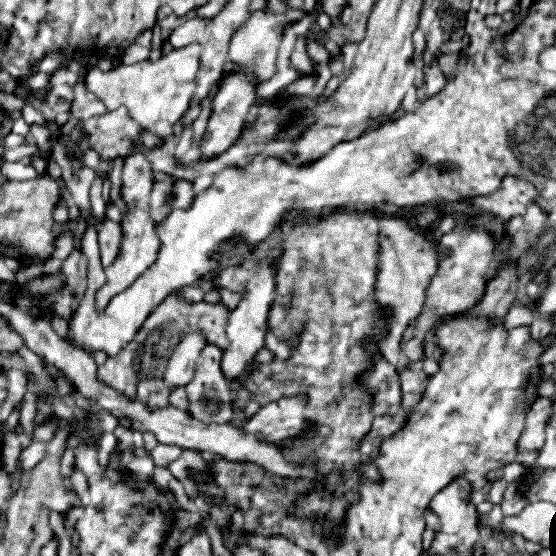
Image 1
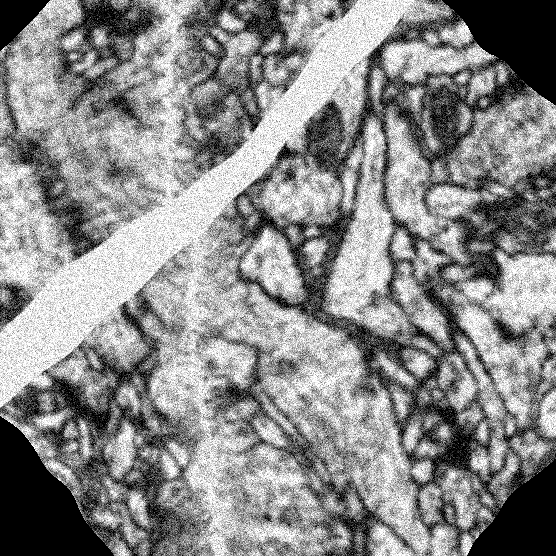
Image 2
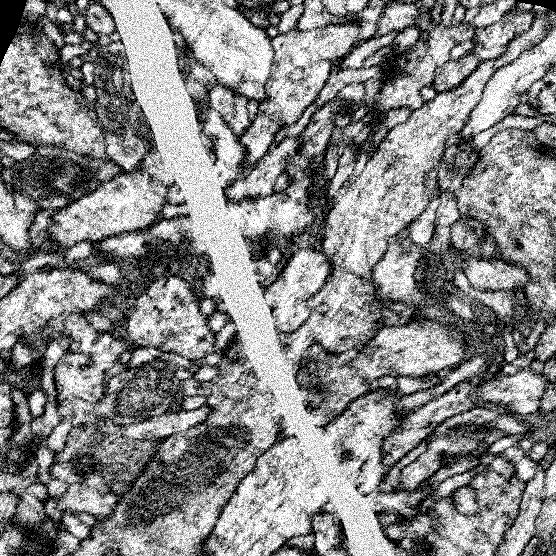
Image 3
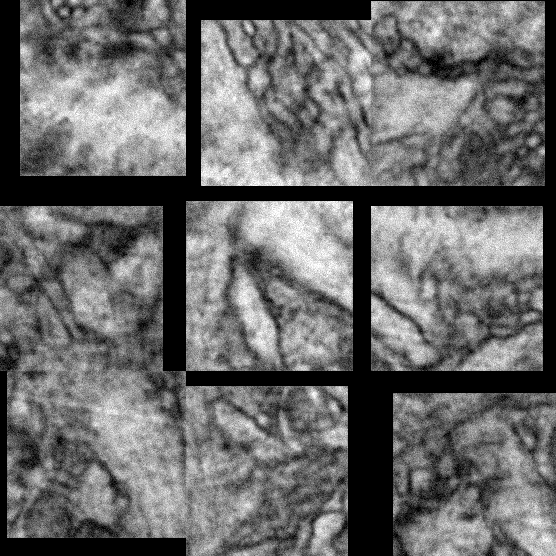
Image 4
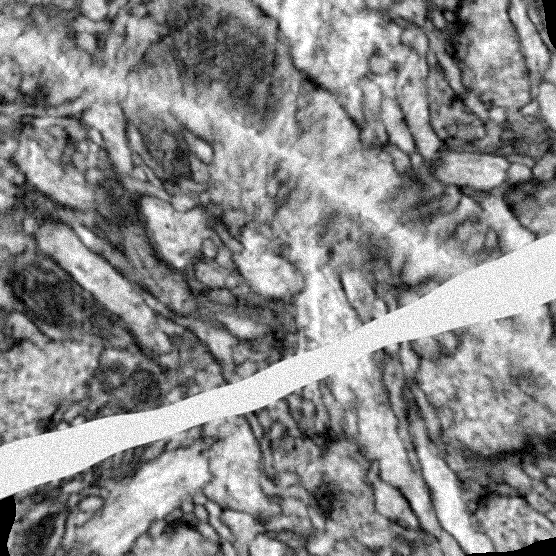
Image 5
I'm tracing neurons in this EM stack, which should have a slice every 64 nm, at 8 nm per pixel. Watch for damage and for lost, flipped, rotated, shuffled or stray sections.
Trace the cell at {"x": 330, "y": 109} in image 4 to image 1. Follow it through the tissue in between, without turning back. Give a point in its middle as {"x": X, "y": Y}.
{"x": 254, "y": 47}

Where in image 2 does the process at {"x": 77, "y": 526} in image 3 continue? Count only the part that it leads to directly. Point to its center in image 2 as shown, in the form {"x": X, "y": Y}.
{"x": 90, "y": 59}

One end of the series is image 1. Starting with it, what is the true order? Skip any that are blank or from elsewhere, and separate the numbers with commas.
1, 4, 2, 3, 5

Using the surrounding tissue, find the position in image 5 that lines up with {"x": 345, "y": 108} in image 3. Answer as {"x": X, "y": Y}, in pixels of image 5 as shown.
{"x": 293, "y": 446}

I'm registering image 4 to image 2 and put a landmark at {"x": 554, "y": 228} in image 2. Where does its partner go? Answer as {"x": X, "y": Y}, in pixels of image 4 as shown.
{"x": 494, "y": 135}

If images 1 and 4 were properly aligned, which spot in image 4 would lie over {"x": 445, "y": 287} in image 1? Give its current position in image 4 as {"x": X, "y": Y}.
{"x": 96, "y": 300}

